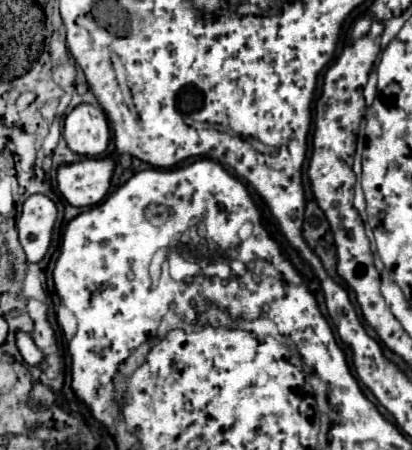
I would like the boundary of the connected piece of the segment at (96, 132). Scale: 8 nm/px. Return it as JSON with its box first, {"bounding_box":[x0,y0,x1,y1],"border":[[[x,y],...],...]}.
{"bounding_box":[65,104,109,156],"border":[[[79,104],[65,118],[67,146],[81,156],[99,156],[109,146],[109,122],[101,108]]]}

